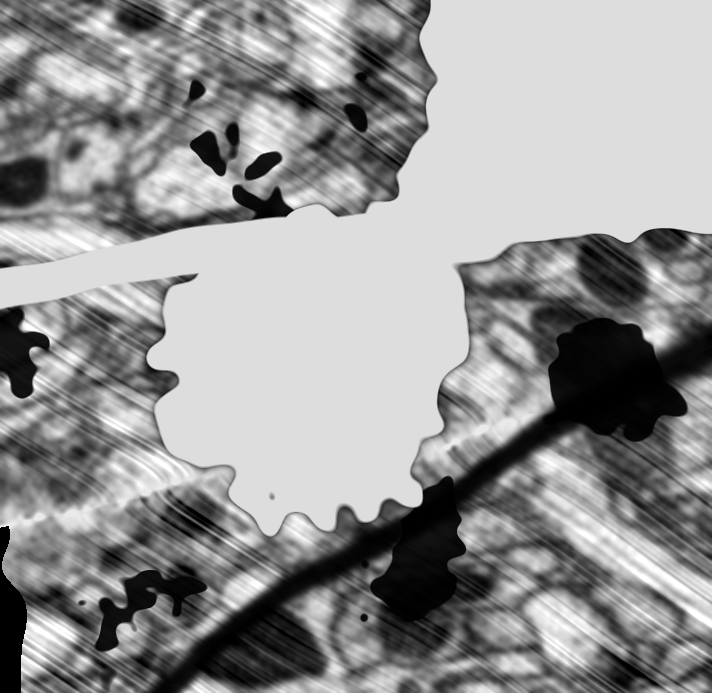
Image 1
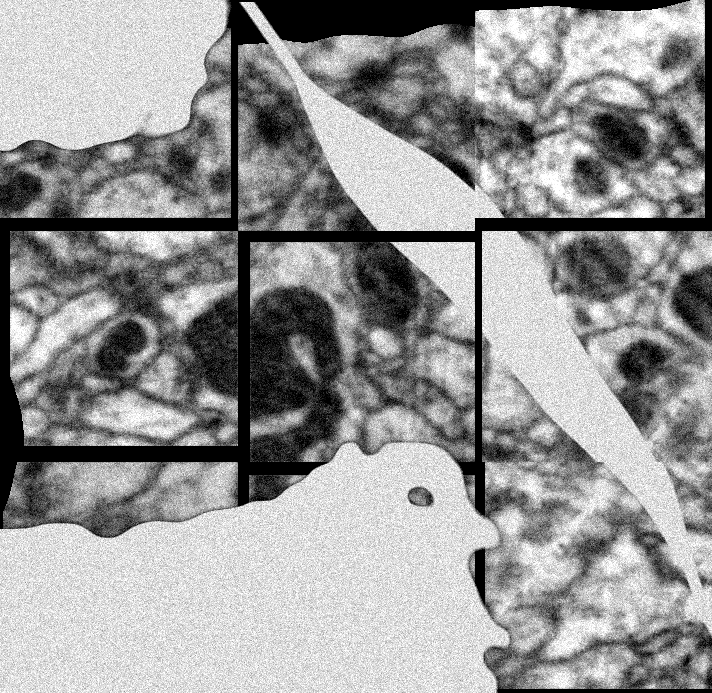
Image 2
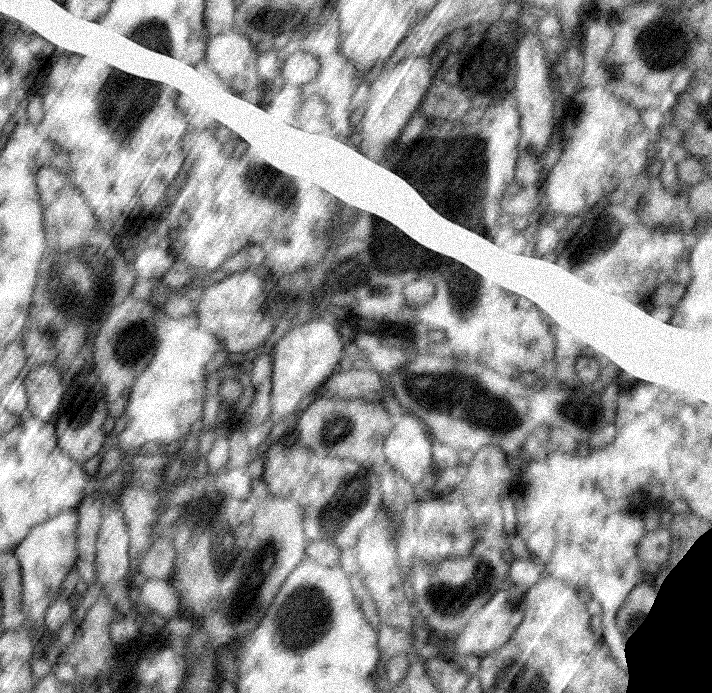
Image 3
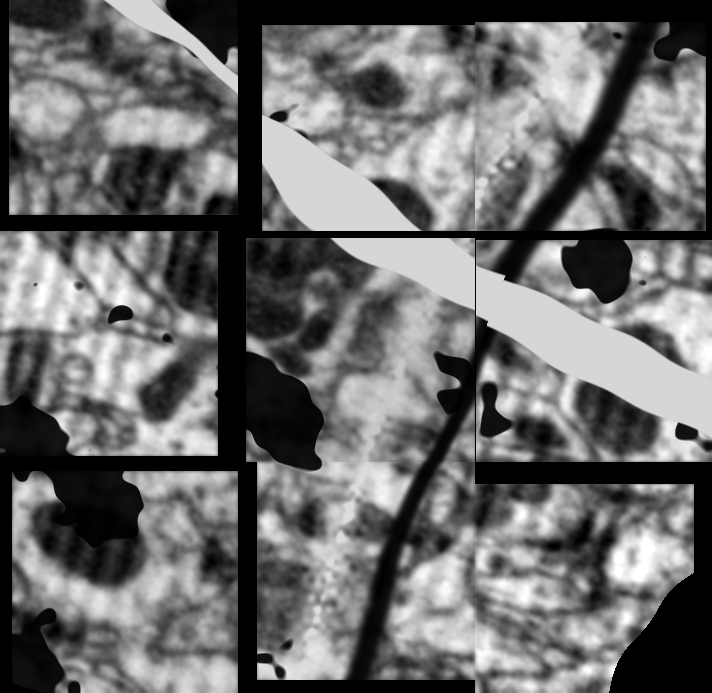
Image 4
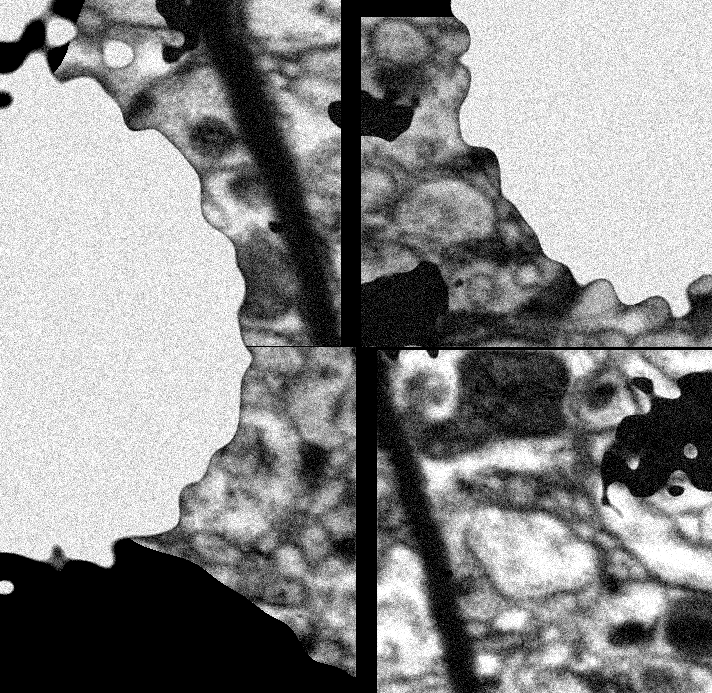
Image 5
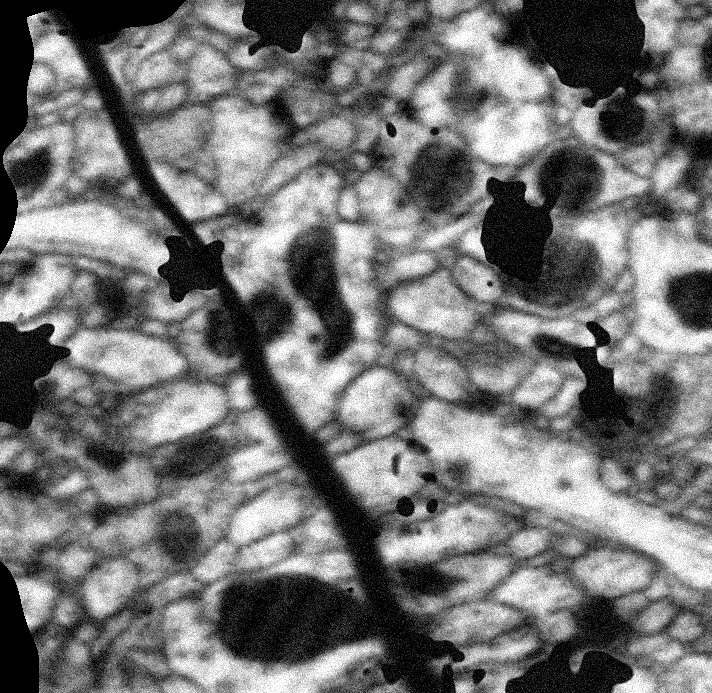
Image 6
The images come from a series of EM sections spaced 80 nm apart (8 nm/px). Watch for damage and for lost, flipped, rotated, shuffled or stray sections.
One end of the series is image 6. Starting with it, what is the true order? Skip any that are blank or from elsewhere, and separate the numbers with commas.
6, 1, 5, 2, 4, 3

